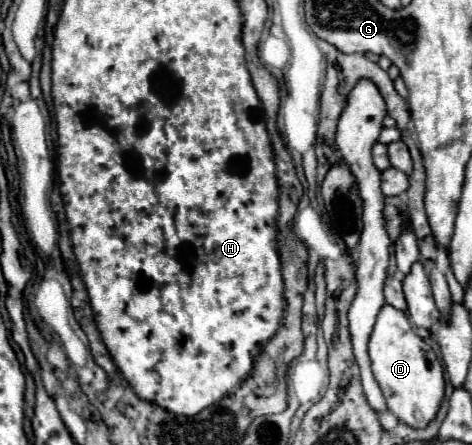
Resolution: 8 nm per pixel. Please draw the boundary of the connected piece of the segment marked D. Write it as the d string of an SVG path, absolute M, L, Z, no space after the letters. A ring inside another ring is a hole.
M383 305L369 339L369 357L389 411L411 427L425 427L435 417L445 395L443 367L433 349L417 335L403 311Z

